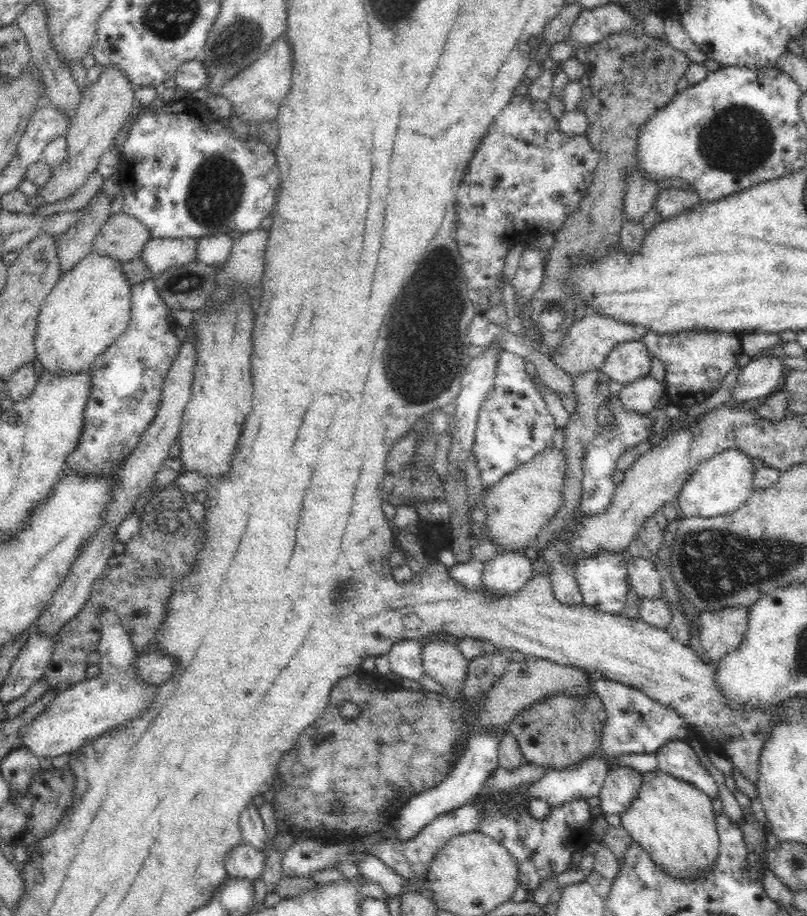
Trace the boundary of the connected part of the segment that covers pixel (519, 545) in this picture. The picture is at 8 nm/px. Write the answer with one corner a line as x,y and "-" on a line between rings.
546,448
539,456
531,462
521,465
515,472
505,476
492,487
488,487
482,494
484,500
480,505
484,506
486,512
486,531
488,539
492,541
500,551
521,552
529,550
532,542
539,536
540,530
547,524
556,511
562,506
562,488
564,488
564,470
566,470
566,457
561,450

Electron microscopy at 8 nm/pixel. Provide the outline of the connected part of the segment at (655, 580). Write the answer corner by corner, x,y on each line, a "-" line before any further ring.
636,557
628,558
628,580
629,586
634,589
640,601
663,599
663,587
660,577
652,563
646,559

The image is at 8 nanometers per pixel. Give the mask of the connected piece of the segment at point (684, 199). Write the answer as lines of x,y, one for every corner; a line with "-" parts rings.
668,187
662,189
656,195
653,209
662,215
663,220
670,220
672,216
690,212
699,201
699,196
695,189
688,191

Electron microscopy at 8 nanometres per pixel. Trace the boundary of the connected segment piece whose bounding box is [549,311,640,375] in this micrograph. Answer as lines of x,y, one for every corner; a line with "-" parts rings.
588,311
581,320
572,324
572,328
564,336
560,348
556,352
552,350
549,358
570,375
600,369
605,356
612,348
617,344
637,339
639,332
640,329
634,323
624,322
598,311

